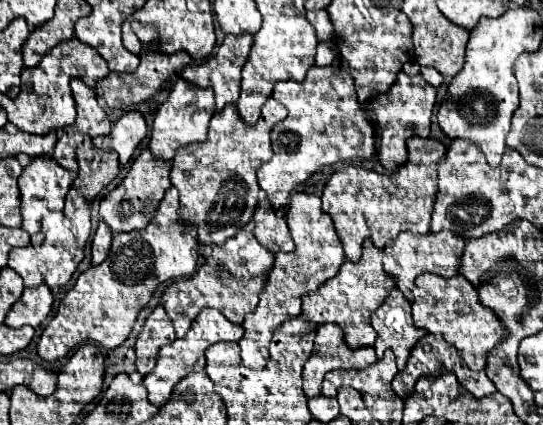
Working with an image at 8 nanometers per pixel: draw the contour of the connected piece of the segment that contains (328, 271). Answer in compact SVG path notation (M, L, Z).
M293 193L289 211L285 215L287 225L293 233L295 251L293 253L277 253L275 265L265 281L265 287L259 295L257 309L245 317L243 321L243 337L239 341L243 365L249 369L263 369L269 357L269 341L273 333L291 317L301 313L301 297L313 289L319 289L321 283L335 277L345 261L345 253L341 241L333 229L331 217L327 217L321 209L321 201L315 195Z

